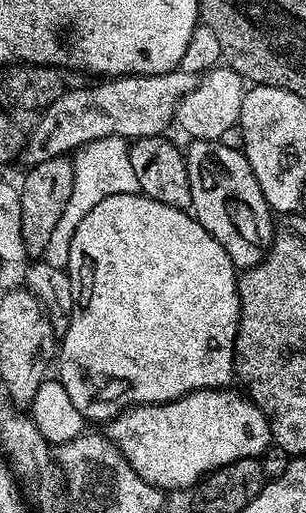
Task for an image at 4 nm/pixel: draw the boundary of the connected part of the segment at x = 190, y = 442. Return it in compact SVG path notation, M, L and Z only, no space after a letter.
M209 389L192 391L169 403L145 403L133 405L120 412L107 424L107 438L110 439L134 474L145 479L149 485L164 493L180 491L183 487L195 488L206 475L220 467L230 465L239 459L254 459L263 456L272 443L272 430L268 418L254 405L247 394L233 389Z

